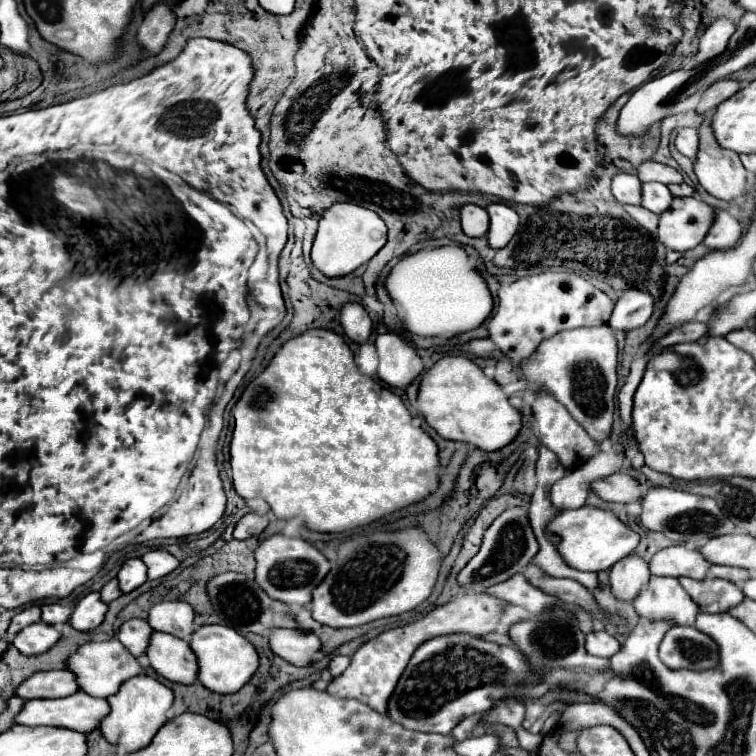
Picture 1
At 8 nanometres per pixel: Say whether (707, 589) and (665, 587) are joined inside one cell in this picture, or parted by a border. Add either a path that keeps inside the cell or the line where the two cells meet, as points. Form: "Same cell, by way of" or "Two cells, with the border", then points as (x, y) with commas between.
Two cells, with the border (679, 579), (681, 586), (683, 586), (683, 588), (687, 591), (687, 594), (691, 597), (691, 600), (693, 600), (693, 602), (697, 604), (700, 611)

